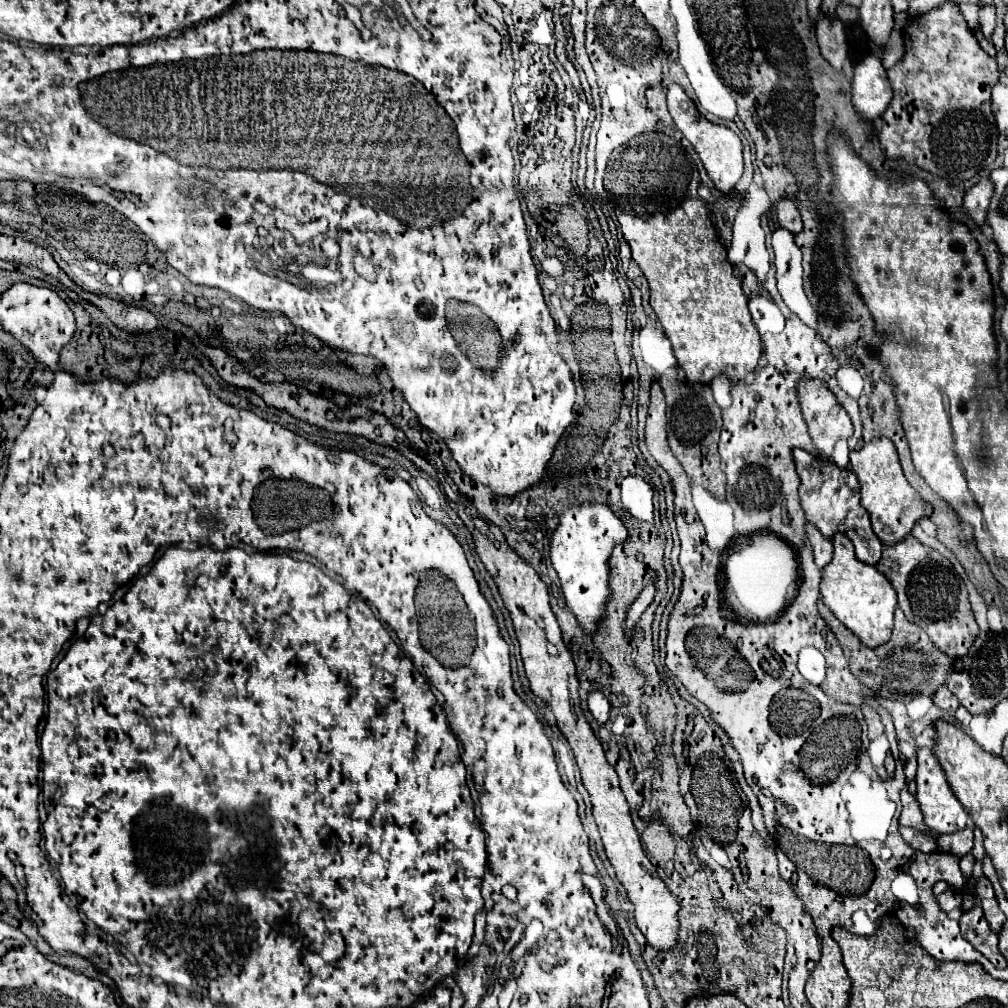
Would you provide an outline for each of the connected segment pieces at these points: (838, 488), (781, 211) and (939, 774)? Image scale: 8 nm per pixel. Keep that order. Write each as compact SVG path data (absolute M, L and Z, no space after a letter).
M794 448L796 472L800 476L800 504L804 508L806 520L816 524L816 528L832 538L836 532L846 534L856 548L856 558L866 564L876 564L882 554L882 542L870 526L868 512L860 506L860 484L852 470L838 468L832 460L814 456L806 450Z
M780 200L776 204L776 216L784 230L788 230L792 234L802 232L802 218L800 218L800 212L792 200Z
M918 748L916 750L916 758L918 758L918 770L916 770L916 786L918 786L918 794L916 800L920 802L920 810L924 814L924 822L930 830L934 830L936 834L954 834L958 830L962 830L968 822L968 812L964 810L964 806L956 800L956 796L952 794L946 776L936 760L936 756L932 754L932 748Z

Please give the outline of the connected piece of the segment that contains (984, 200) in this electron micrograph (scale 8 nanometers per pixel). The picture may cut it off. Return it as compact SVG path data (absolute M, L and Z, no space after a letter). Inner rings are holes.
M988 178L980 180L978 184L974 184L966 192L966 196L964 196L962 208L976 222L976 226L982 226L986 222L986 212L988 212L990 196L992 196L992 182Z

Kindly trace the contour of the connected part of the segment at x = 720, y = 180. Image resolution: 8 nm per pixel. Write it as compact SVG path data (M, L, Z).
M678 84L668 86L668 110L670 110L670 116L674 118L674 124L678 126L678 130L694 146L694 150L700 156L716 190L720 190L722 194L732 194L736 182L740 180L740 176L744 172L744 168L742 168L742 142L740 142L738 134L734 134L730 128L716 126L716 124L708 122L706 118L702 118L696 110L694 102L686 96L686 92Z

